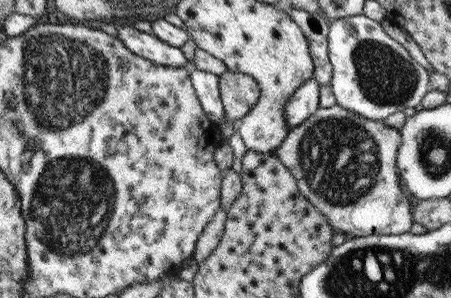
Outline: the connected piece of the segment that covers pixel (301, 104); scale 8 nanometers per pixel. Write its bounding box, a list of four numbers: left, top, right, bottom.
[285,77,320,130]

